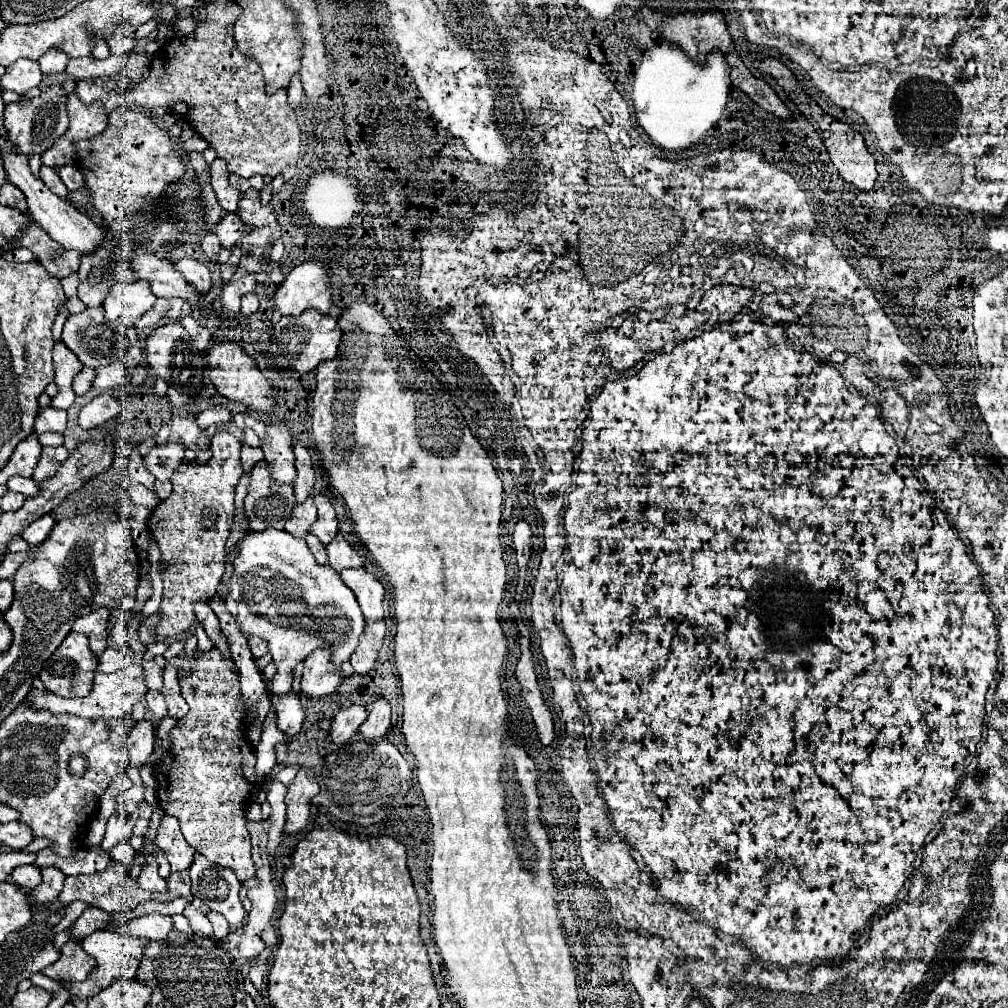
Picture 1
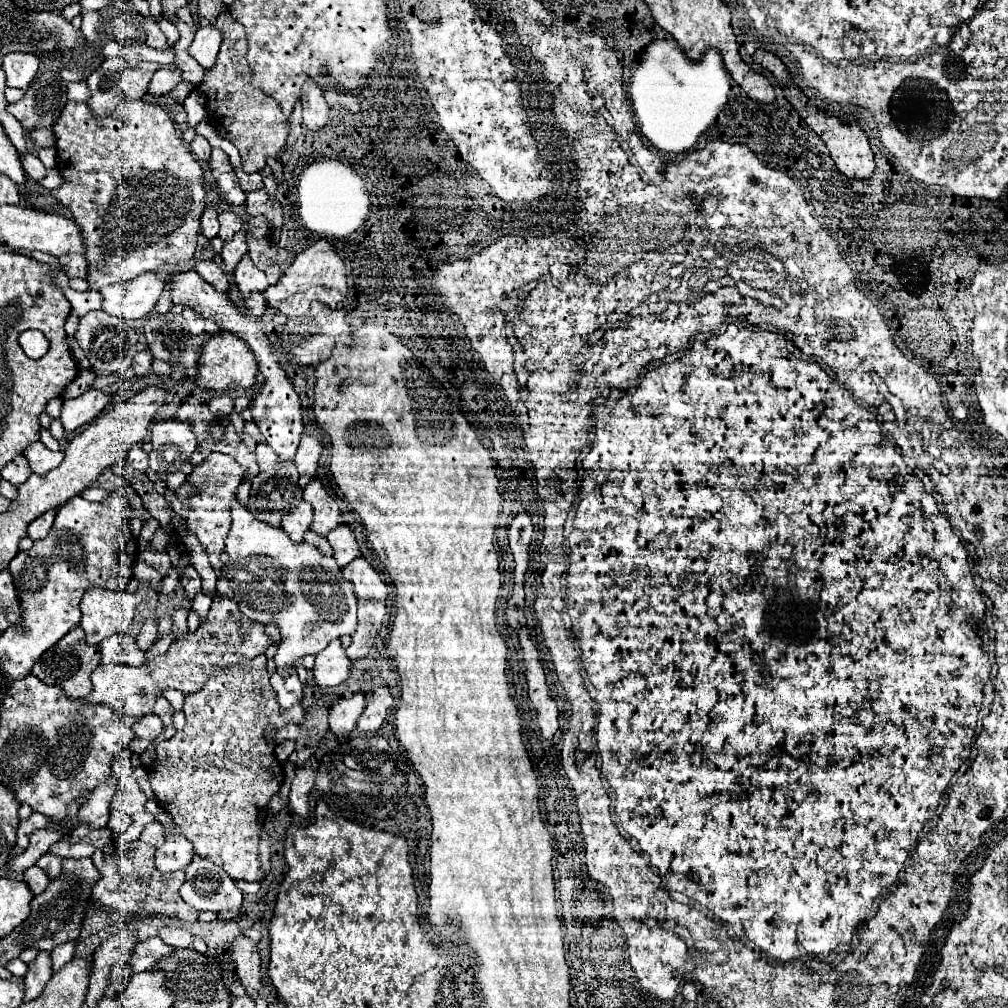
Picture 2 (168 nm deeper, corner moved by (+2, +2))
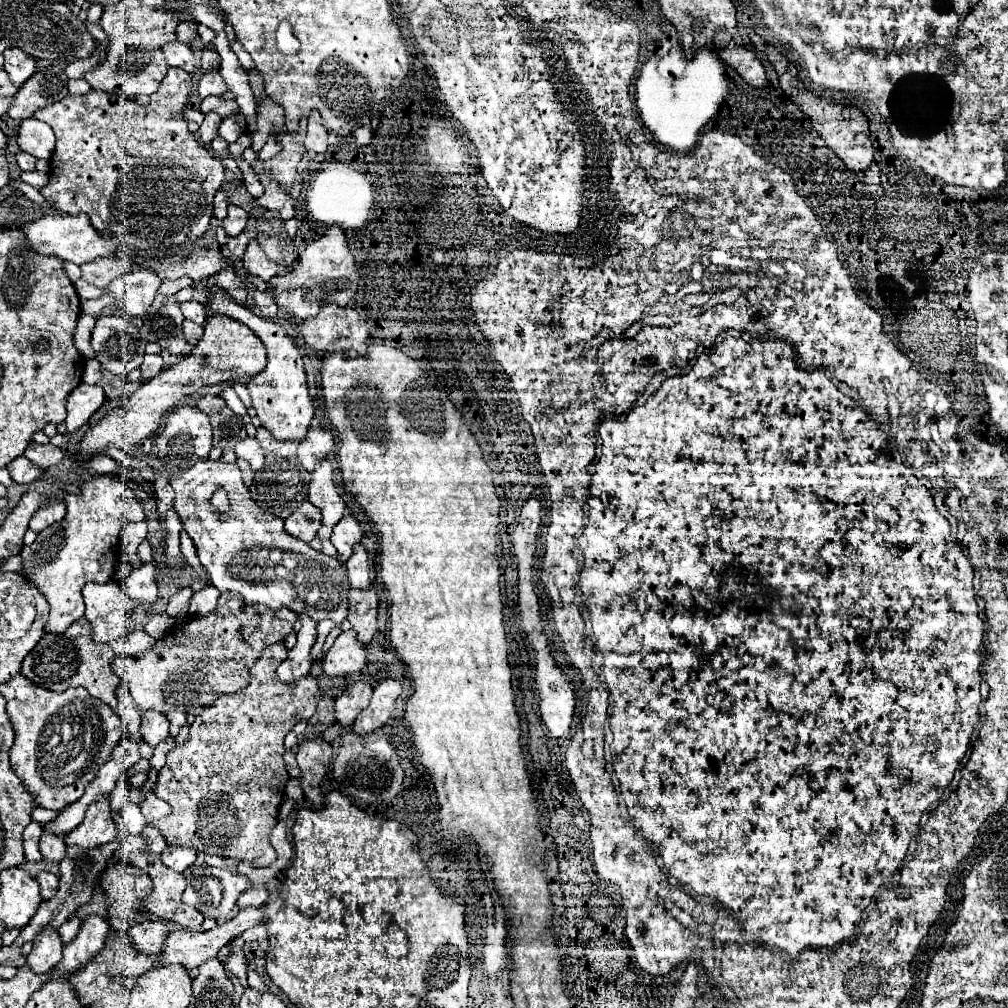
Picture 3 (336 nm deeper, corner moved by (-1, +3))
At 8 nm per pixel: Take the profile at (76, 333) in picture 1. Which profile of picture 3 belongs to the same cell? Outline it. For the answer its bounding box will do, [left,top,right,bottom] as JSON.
[92,316,146,376]

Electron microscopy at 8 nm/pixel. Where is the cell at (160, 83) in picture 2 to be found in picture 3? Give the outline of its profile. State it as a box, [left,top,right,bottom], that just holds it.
[32,68,224,252]

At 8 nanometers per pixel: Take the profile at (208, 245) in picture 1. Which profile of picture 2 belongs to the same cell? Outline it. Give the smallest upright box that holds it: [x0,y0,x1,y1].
[201,209,219,241]

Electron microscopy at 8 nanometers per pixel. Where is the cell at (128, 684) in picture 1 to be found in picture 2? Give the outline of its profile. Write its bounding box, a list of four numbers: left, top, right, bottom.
[81,597,271,717]

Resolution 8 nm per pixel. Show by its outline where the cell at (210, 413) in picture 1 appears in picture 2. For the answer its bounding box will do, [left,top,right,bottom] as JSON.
[209,395,233,413]

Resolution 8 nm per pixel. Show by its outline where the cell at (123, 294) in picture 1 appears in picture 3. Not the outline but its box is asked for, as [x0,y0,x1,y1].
[106,270,162,316]

